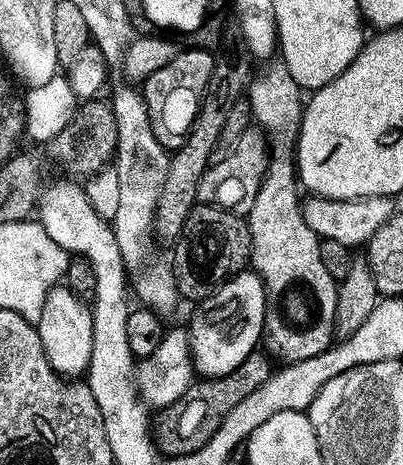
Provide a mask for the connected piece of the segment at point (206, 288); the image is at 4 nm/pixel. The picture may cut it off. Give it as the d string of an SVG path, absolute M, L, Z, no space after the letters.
M197 203L174 248L176 260L174 258L172 275L179 295L199 298L210 294L229 276L241 275L251 265L253 246L254 230L247 215L214 204Z

